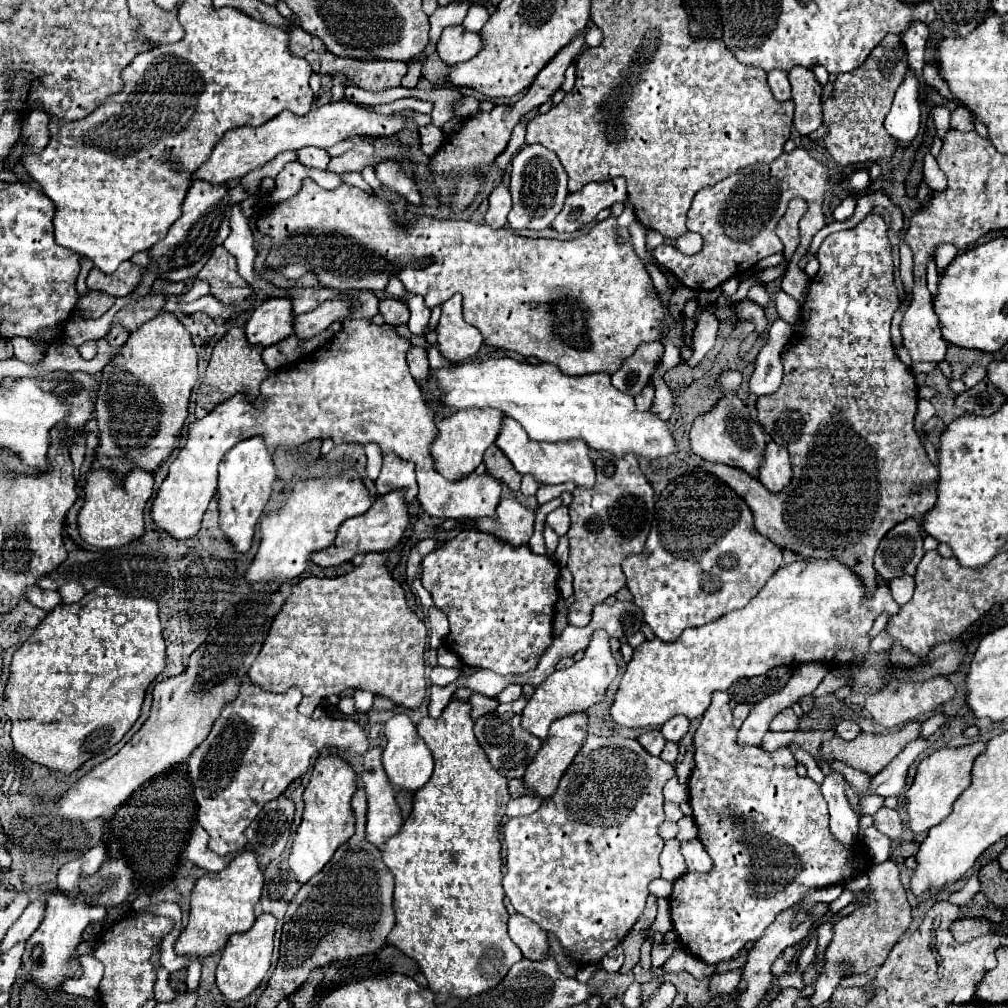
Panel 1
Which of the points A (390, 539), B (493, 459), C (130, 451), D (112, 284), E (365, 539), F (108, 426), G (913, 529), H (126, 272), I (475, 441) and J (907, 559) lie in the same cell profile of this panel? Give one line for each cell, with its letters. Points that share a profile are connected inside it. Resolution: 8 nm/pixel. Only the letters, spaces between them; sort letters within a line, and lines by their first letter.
A E
B
C F
D H
G J
I

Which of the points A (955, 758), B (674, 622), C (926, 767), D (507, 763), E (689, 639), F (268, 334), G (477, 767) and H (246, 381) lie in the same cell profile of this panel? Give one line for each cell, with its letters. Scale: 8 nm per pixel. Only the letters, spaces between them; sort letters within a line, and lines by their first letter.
A C
B
D
E
F
G
H

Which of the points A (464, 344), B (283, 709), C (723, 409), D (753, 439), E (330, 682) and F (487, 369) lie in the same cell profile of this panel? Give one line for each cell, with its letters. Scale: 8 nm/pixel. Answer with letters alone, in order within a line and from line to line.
A
B
C D
E
F

